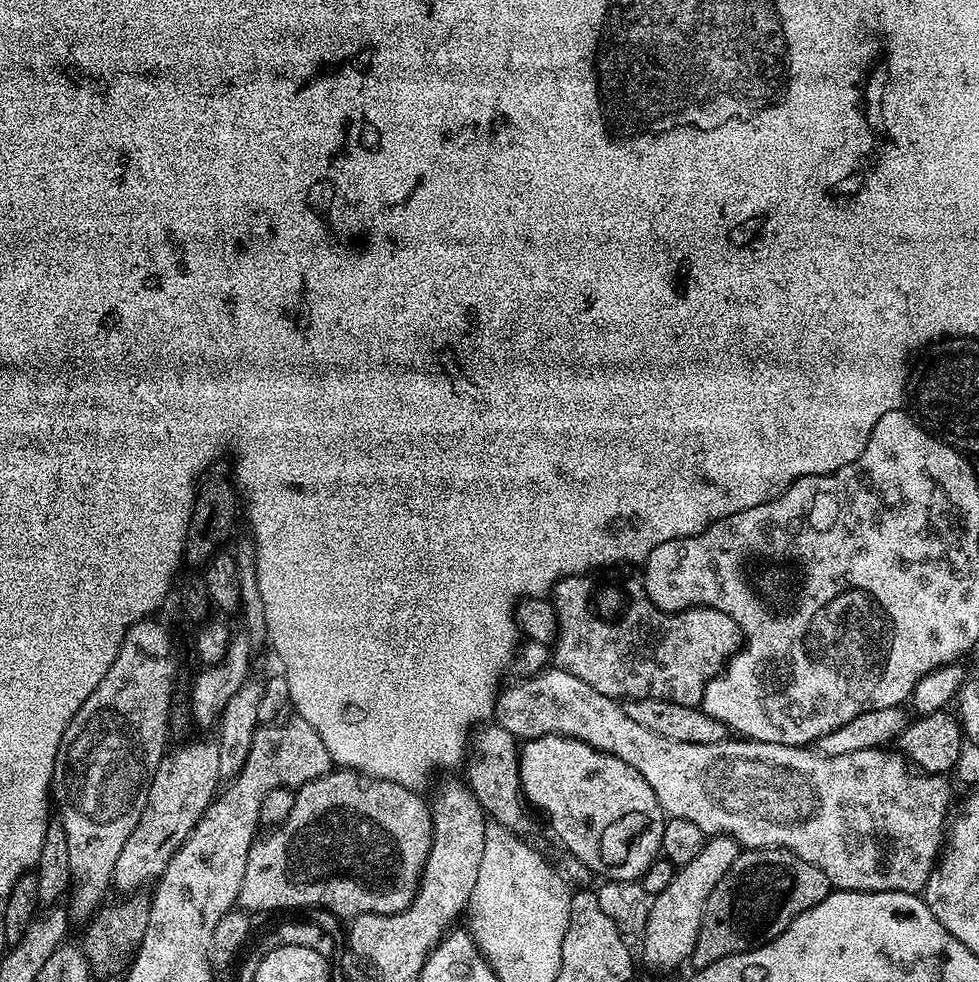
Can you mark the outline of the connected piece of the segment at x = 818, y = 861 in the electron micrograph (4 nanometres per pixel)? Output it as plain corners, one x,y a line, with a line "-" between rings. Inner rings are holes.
549,666
537,676
521,679
520,684
513,688
505,687
496,697
495,723
501,724
517,741
533,740
539,736
569,736
575,740
586,742
598,752
609,752
622,762
634,766
650,782
650,790
658,798
668,816
686,818
694,822
694,826
701,828
709,837
730,836
737,844
745,849
753,848
787,848
789,852
798,854
806,862
816,864
822,874
831,882
833,889
846,892
915,892
923,893
930,874
938,863
942,845
946,839
946,825
950,820
948,807
952,804
952,788
947,784
945,777
940,774
921,774
914,770
913,765
899,751
889,750
887,747
871,748
870,750
854,750
854,754
834,754
822,756
819,752
808,746
795,748
785,744
767,744
761,740
747,738
729,738
720,744
698,746
690,742
674,742
670,738
662,738
662,734
654,734
654,730
646,730
646,726
638,726
638,722
626,718
623,707
617,701
610,699
606,694
598,694
594,686
586,686
582,678
574,678
574,674
566,674
560,668

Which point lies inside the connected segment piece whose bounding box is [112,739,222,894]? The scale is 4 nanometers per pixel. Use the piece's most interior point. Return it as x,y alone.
184,785

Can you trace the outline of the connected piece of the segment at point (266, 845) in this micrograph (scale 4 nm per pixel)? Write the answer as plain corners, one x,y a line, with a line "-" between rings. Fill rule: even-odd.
337,767
322,778
300,785
295,794
296,801
284,823
275,825
269,836
261,835
252,841
238,901
243,911
255,914
317,904
329,908
336,916
355,918
361,912
394,914
414,902
432,845
432,810
417,789

